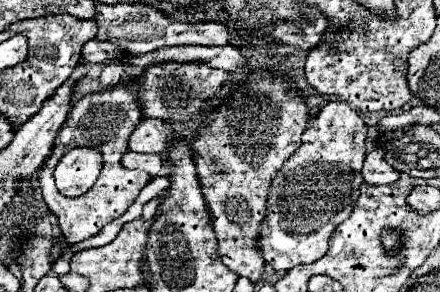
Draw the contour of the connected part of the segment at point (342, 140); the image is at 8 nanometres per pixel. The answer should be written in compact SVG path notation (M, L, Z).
M328 103L322 107L318 117L302 133L302 145L286 159L286 165L278 169L268 193L266 227L264 221L258 231L258 249L264 261L274 269L286 273L296 265L306 265L318 261L328 251L328 239L332 231L350 217L354 203L360 195L362 185L362 161L366 157L366 135L368 125L364 119L350 109L346 103Z

